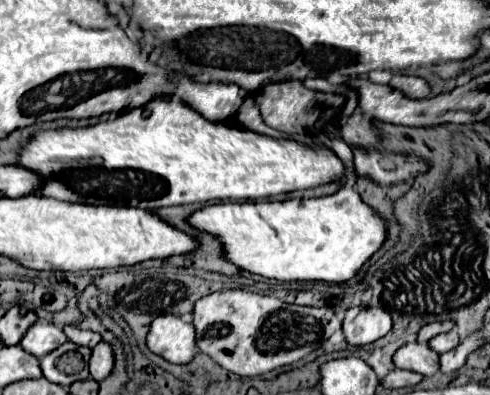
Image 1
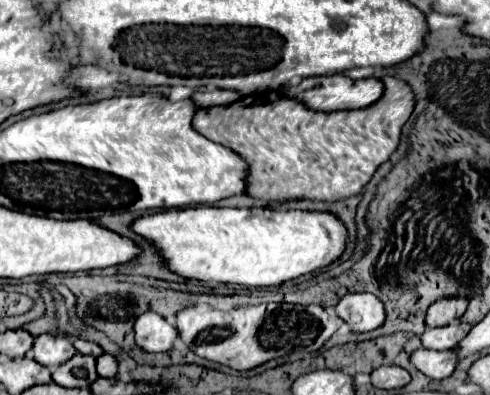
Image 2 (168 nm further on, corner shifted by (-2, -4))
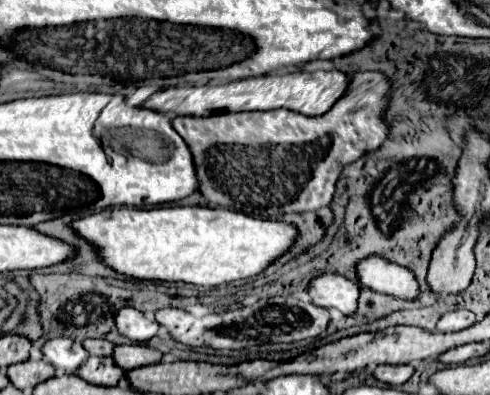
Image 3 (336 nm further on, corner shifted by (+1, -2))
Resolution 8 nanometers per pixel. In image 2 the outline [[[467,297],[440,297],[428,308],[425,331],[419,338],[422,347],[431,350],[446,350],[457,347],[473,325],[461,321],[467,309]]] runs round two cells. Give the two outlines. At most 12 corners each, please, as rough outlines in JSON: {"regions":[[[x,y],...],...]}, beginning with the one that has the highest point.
{"regions":[[[440,297],[428,308],[425,325],[459,321],[467,297]],[[457,321],[425,327],[422,347],[446,350],[457,347],[473,325]]]}

